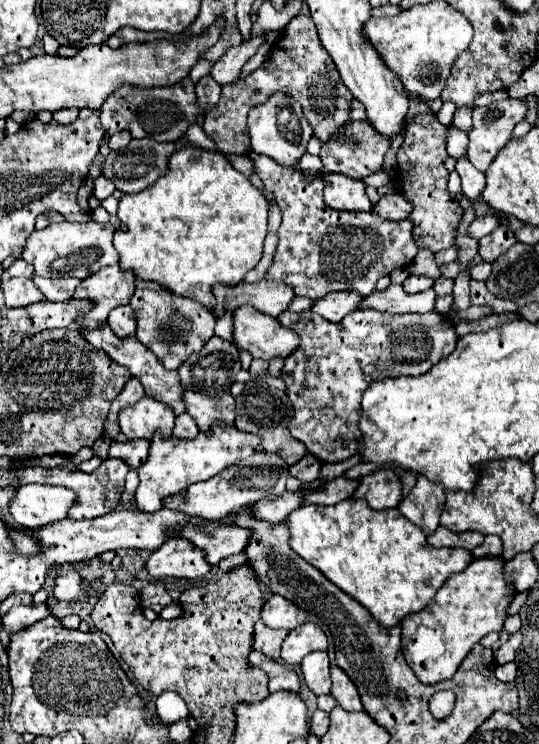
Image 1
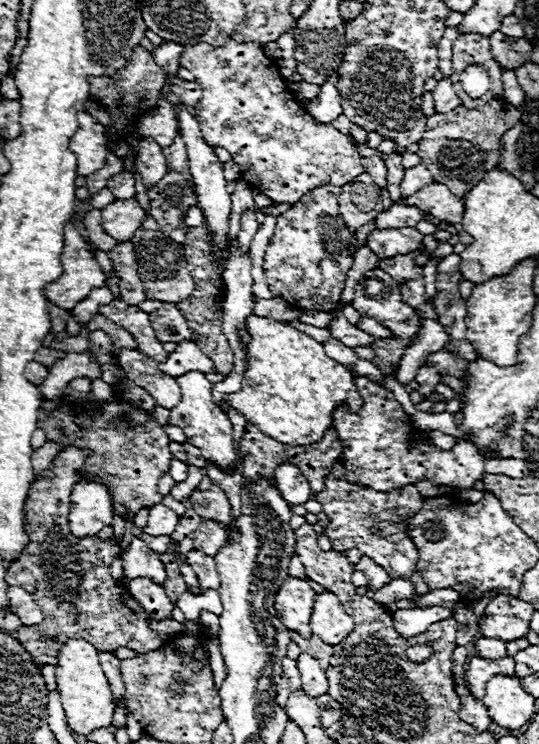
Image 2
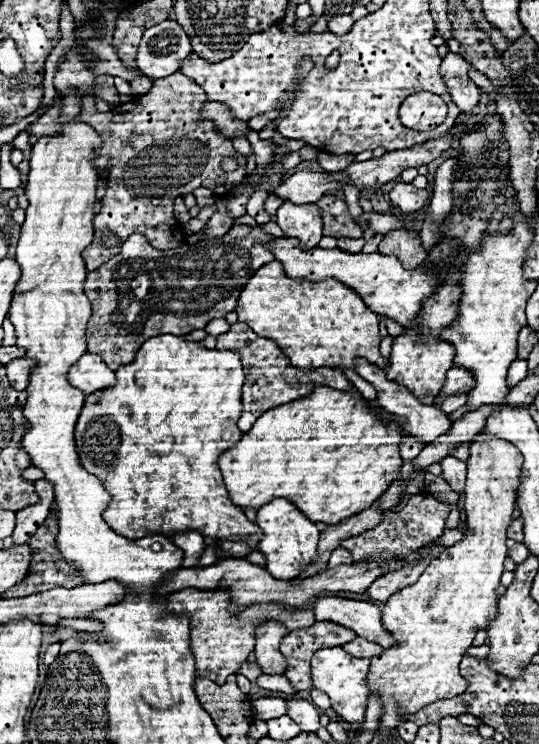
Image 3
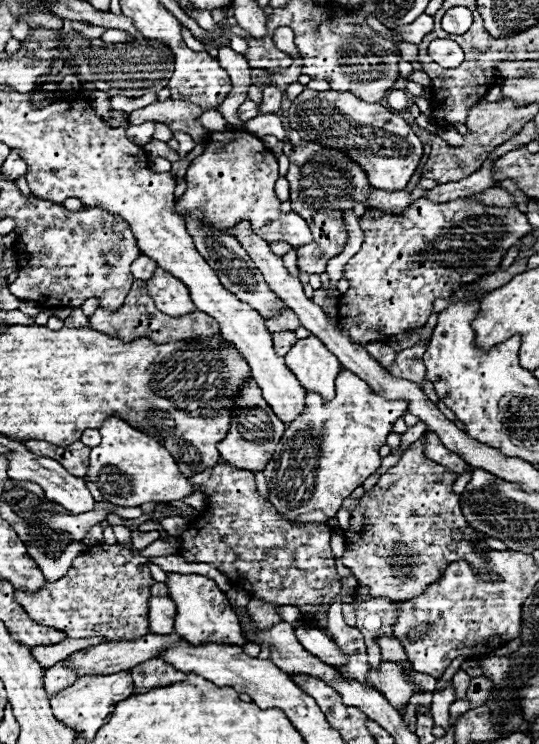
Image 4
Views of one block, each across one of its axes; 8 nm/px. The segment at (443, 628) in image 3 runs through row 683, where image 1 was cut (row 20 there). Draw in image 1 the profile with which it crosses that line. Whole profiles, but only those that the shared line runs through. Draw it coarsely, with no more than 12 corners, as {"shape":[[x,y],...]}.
{"shape":[[446,2],[364,32],[408,94],[440,98],[472,40]]}

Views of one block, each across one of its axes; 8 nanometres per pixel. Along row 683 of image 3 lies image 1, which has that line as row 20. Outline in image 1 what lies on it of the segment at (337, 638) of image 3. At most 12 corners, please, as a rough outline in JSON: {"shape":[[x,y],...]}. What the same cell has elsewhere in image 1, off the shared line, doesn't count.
{"shape":[[294,16],[264,64],[222,86],[204,132],[250,154],[248,112],[300,102],[314,136],[346,128],[354,96],[310,16]]}

